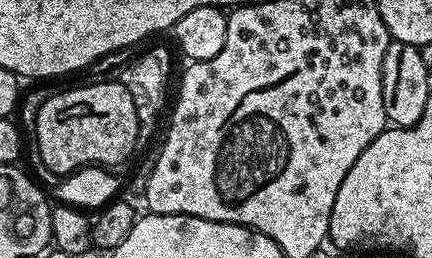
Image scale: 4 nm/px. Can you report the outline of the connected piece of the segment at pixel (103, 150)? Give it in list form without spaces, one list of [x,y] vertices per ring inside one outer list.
[[[122,80],[99,81],[96,85],[79,85],[64,93],[55,93],[39,109],[35,117],[35,141],[39,144],[39,157],[47,169],[59,175],[74,173],[86,166],[115,167],[140,144],[137,139],[137,107],[133,107],[133,95],[123,86]]]

